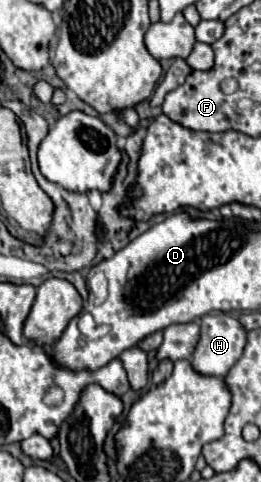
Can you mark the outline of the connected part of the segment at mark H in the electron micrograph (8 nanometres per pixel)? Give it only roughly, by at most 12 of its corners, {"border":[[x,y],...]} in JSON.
{"border":[[231,314],[201,318],[191,366],[223,378],[241,358],[245,330]]}

